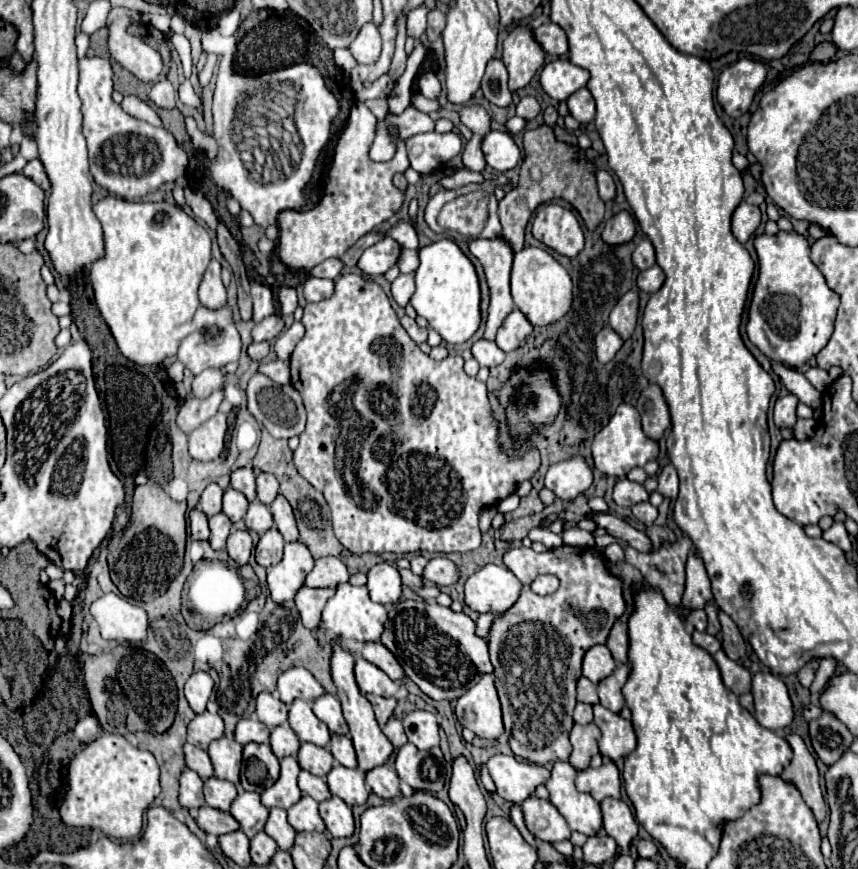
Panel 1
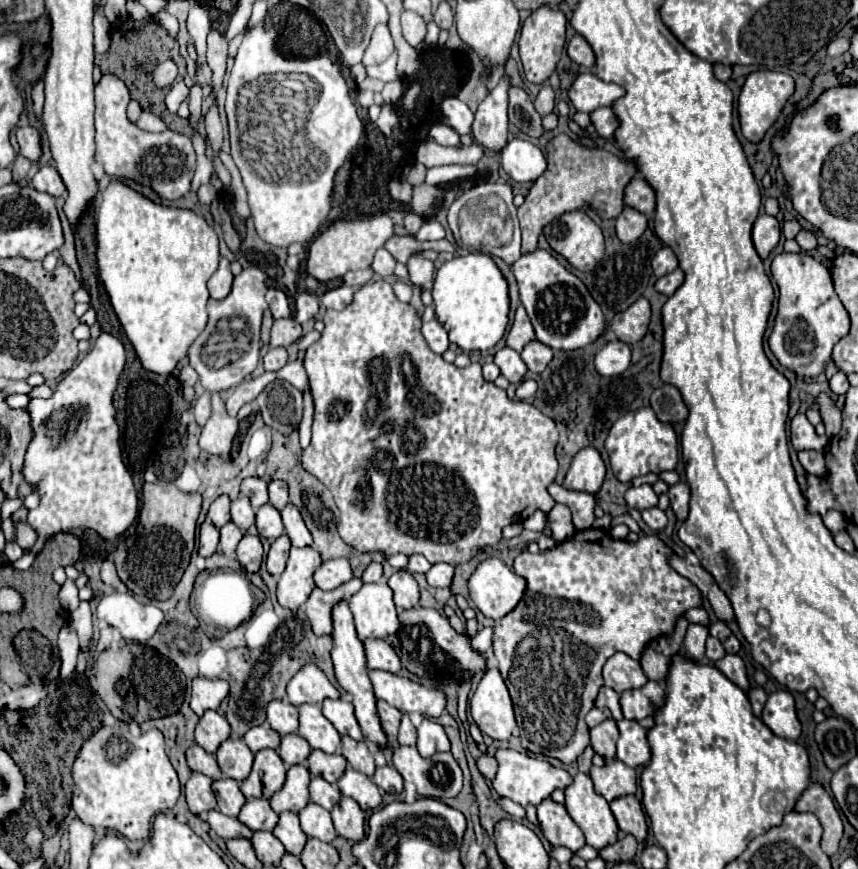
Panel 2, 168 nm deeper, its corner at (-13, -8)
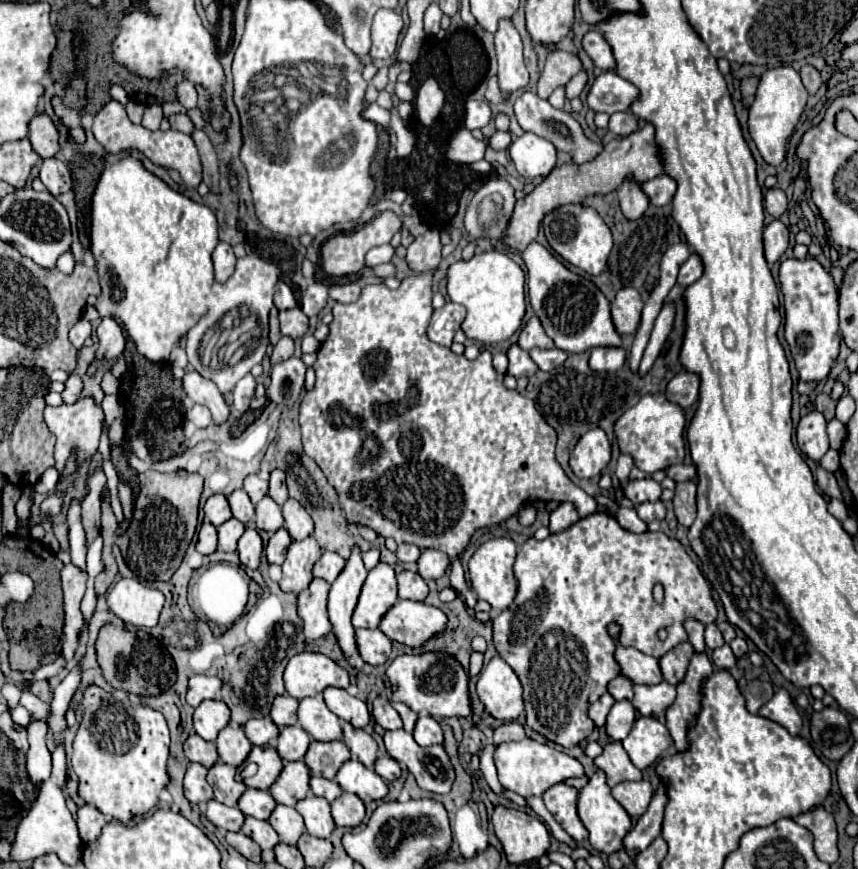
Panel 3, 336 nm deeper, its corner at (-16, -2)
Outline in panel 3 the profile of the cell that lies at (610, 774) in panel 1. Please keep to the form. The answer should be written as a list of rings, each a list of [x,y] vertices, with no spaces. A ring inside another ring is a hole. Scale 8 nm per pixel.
[[[610,740],[604,746],[604,752],[594,758],[594,764],[606,772],[610,788],[624,780],[642,780],[642,772],[630,762],[626,750],[622,748],[622,742]]]

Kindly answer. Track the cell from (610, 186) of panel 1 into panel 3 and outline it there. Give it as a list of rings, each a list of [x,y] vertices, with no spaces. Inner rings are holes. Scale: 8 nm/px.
[[[666,174],[660,178],[652,178],[652,180],[644,182],[642,186],[644,186],[644,192],[648,194],[648,198],[654,206],[670,204],[674,194],[676,194],[676,180],[666,176]]]

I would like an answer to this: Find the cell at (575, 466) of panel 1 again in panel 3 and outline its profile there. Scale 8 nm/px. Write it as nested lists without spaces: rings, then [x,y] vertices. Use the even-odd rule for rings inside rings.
[[[602,428],[588,430],[570,454],[570,468],[578,478],[596,478],[612,458],[610,442]]]

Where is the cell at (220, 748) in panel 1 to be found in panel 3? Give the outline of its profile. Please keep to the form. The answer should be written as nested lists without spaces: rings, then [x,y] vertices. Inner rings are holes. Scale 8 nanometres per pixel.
[[[228,724],[226,728],[220,730],[220,734],[216,738],[216,746],[218,746],[220,760],[224,760],[226,764],[230,764],[234,768],[238,768],[252,750],[250,740],[242,732],[242,728],[236,724]]]

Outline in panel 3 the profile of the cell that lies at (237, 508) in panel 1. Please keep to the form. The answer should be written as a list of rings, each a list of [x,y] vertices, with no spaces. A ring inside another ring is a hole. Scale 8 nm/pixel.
[[[234,490],[228,496],[228,504],[230,504],[232,516],[236,520],[240,520],[242,524],[246,524],[248,520],[252,520],[252,516],[254,516],[254,504],[250,502],[250,498],[248,498],[248,494],[244,490]]]

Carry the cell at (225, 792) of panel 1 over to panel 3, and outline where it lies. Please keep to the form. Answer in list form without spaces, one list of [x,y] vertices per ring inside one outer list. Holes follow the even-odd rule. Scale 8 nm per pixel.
[[[216,762],[208,770],[208,782],[214,788],[214,800],[226,806],[236,806],[238,798],[246,790],[242,782],[236,782],[236,768],[226,762]]]

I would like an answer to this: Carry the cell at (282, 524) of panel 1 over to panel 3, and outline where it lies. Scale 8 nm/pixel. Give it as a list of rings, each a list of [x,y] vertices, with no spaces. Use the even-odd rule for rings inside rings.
[[[294,498],[286,500],[286,504],[282,506],[282,514],[284,514],[284,528],[290,532],[294,540],[304,540],[314,532],[314,522],[310,514]]]

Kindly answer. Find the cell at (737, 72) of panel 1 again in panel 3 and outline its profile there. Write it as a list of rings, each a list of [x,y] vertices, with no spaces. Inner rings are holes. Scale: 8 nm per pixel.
[[[790,66],[770,68],[762,74],[760,86],[756,92],[756,100],[750,106],[748,126],[750,126],[750,136],[756,142],[766,164],[778,166],[786,158],[786,142],[792,136],[792,132],[806,108],[806,100],[808,100],[808,92],[800,80],[800,74],[794,68],[790,68]]]

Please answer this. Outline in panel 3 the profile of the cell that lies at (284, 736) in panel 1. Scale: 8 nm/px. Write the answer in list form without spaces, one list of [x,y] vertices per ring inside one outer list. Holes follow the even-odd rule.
[[[294,724],[294,726],[286,726],[280,736],[278,736],[278,754],[282,760],[290,762],[290,760],[302,760],[306,750],[308,750],[308,744],[310,744],[310,736],[308,732]]]

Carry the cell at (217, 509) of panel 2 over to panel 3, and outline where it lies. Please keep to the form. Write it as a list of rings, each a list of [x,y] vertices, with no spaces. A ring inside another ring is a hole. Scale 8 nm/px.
[[[214,494],[206,500],[204,504],[204,516],[206,520],[210,520],[214,526],[220,526],[222,522],[230,520],[232,518],[232,512],[230,512],[230,506],[228,506],[228,500],[226,496],[222,494]]]

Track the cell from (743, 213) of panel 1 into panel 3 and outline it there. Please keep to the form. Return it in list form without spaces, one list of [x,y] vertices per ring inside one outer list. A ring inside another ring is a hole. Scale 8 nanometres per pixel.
[[[774,220],[770,226],[766,226],[766,230],[764,230],[766,262],[768,264],[778,262],[782,258],[782,254],[786,252],[786,248],[790,246],[788,242],[790,242],[790,232],[780,220]]]

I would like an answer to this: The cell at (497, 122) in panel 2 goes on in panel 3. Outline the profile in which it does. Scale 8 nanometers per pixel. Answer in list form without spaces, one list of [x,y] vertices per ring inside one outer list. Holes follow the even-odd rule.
[[[500,20],[494,34],[498,54],[498,82],[504,92],[516,92],[528,84],[528,70],[522,60],[522,38],[510,20]]]

